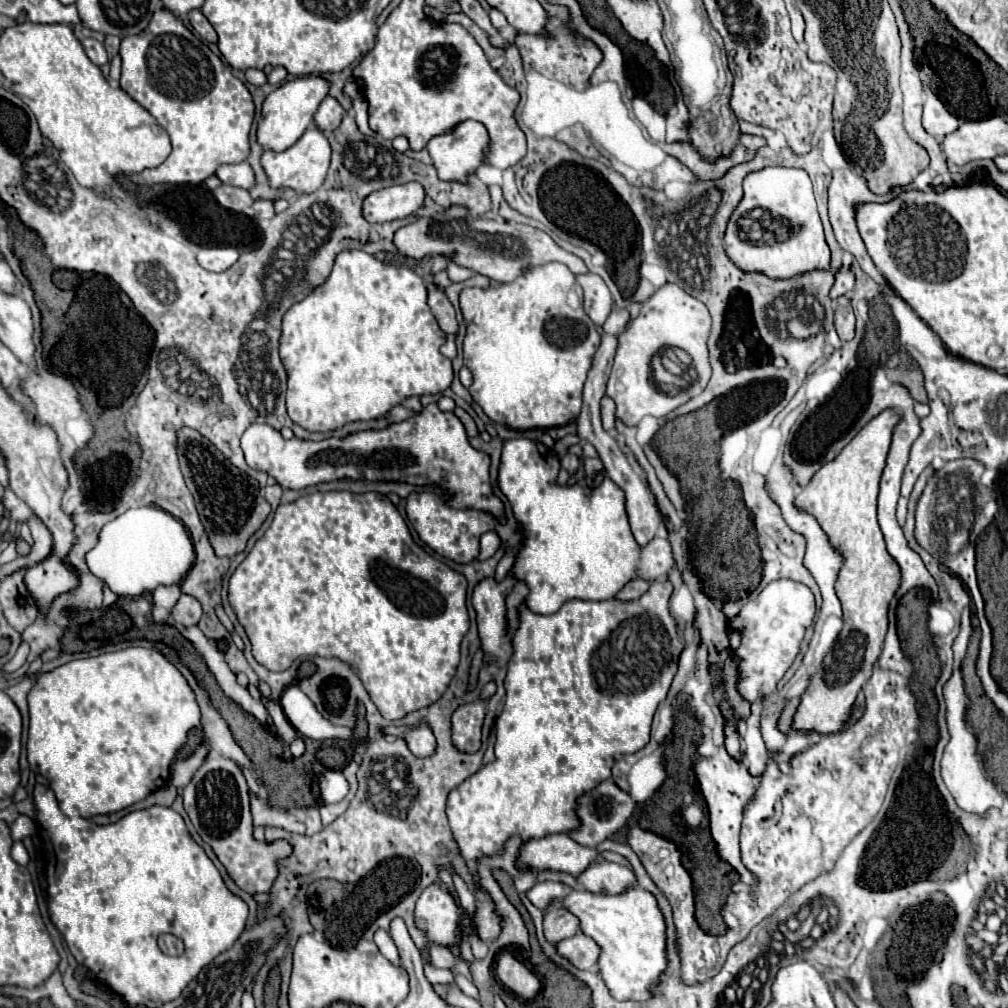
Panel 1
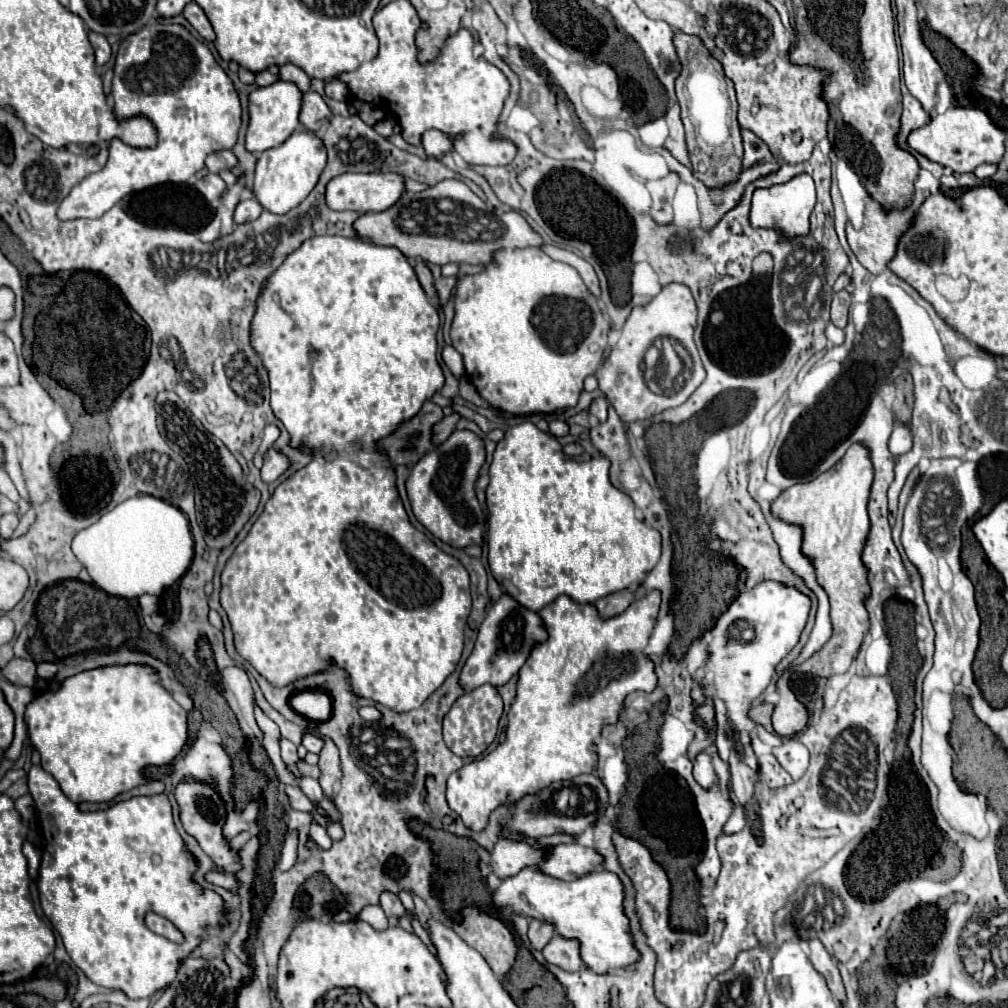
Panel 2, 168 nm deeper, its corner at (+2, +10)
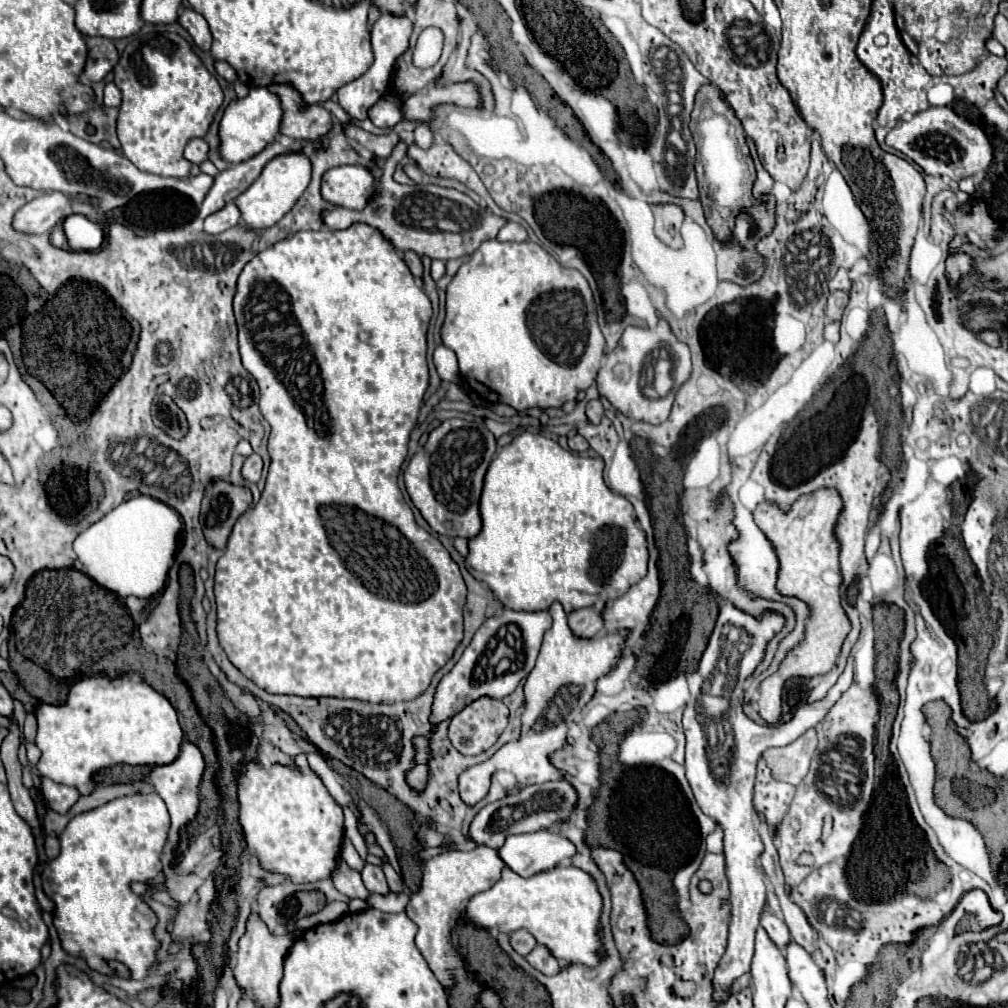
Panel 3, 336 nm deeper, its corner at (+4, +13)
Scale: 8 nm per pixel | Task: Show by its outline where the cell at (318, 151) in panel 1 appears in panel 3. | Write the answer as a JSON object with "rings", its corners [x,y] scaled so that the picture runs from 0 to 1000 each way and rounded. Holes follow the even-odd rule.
{"rings":[[[288,152],[288,154],[272,156],[270,160],[264,162],[258,176],[232,199],[234,205],[238,207],[240,223],[248,229],[270,225],[290,207],[290,203],[304,189],[306,182],[308,182],[308,160],[302,152]]]}

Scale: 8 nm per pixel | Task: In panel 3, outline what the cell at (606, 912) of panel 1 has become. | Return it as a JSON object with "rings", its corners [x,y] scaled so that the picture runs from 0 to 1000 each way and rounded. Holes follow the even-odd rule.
{"rings":[[[554,858],[550,864],[538,864],[528,870],[516,870],[506,862],[498,862],[498,870],[486,880],[470,888],[458,906],[458,912],[472,922],[494,922],[496,926],[508,926],[522,922],[530,932],[544,939],[546,945],[560,955],[577,955],[583,959],[593,957],[593,910],[597,902],[597,890],[589,872],[567,858]]]}

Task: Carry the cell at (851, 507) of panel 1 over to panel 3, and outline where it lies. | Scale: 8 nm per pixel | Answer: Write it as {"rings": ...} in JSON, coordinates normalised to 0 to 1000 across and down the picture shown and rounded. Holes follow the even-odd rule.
{"rings":[[[813,485],[806,491],[796,491],[784,509],[776,509],[772,503],[764,499],[754,499],[748,505],[748,517],[752,525],[768,539],[768,547],[772,551],[772,574],[770,584],[776,592],[792,592],[796,594],[806,612],[802,612],[798,622],[798,634],[780,648],[770,668],[760,672],[754,678],[754,693],[752,707],[760,717],[770,717],[776,707],[776,680],[780,674],[796,670],[817,670],[821,668],[831,654],[835,636],[843,628],[843,616],[833,602],[833,563],[831,563],[831,537],[827,533],[829,513],[833,509],[835,497],[829,487]]]}

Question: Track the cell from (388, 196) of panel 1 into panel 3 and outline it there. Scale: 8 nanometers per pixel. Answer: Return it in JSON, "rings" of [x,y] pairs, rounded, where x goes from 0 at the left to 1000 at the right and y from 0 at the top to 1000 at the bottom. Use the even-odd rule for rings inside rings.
{"rings":[[[341,164],[329,166],[319,174],[319,195],[327,203],[359,207],[371,188],[371,178],[363,166]]]}

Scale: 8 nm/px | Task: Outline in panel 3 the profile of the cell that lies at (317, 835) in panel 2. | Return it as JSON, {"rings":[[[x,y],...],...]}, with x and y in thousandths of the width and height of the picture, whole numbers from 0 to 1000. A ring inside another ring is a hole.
{"rings":[[[341,854],[335,856],[335,860],[333,860],[331,868],[329,868],[329,874],[331,874],[331,880],[337,886],[341,886],[343,890],[347,890],[347,892],[353,892],[353,890],[363,892],[365,890],[365,884],[363,884],[363,880],[359,876],[357,866],[347,862]]]}

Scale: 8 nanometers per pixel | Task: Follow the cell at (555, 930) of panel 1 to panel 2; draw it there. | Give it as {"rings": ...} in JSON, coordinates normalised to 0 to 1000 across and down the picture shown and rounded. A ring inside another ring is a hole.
{"rings":[[[532,911],[526,913],[526,923],[524,923],[524,931],[528,935],[528,938],[532,942],[538,942],[546,931],[552,927],[552,923],[548,923],[548,919],[544,919],[544,915],[536,915]]]}

